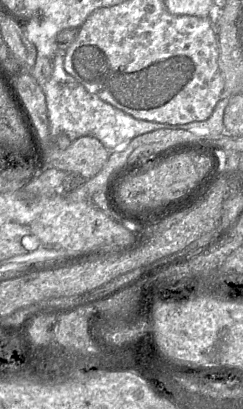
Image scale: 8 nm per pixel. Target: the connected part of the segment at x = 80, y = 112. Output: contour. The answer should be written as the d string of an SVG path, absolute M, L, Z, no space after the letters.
M59 49L59 53L56 53L50 79L43 75L42 89L46 97L50 136L55 143L60 134L67 134L71 142L82 136L92 136L97 138L108 150L118 150L139 135L165 129L166 123L137 119L90 93L66 71L64 67L65 52Z

